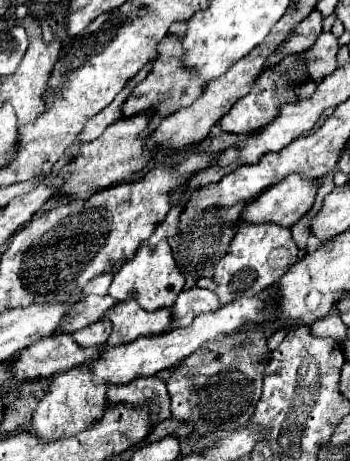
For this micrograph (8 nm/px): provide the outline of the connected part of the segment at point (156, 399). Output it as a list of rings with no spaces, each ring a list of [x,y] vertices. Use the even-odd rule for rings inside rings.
[[[140,378],[126,386],[108,386],[108,400],[114,404],[118,402],[128,402],[136,406],[148,404],[150,420],[154,422],[160,422],[160,418],[162,420],[172,418],[166,384],[158,378]]]

